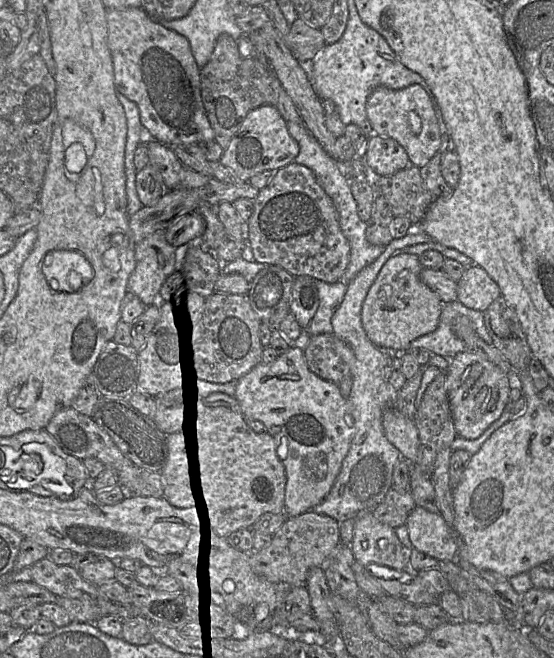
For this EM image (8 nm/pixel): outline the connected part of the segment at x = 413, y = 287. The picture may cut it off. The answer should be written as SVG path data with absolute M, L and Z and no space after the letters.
M410 253L394 254L382 267L364 300L361 317L375 346L402 353L409 350L412 341L438 327L443 303L420 279L422 268L419 256Z

